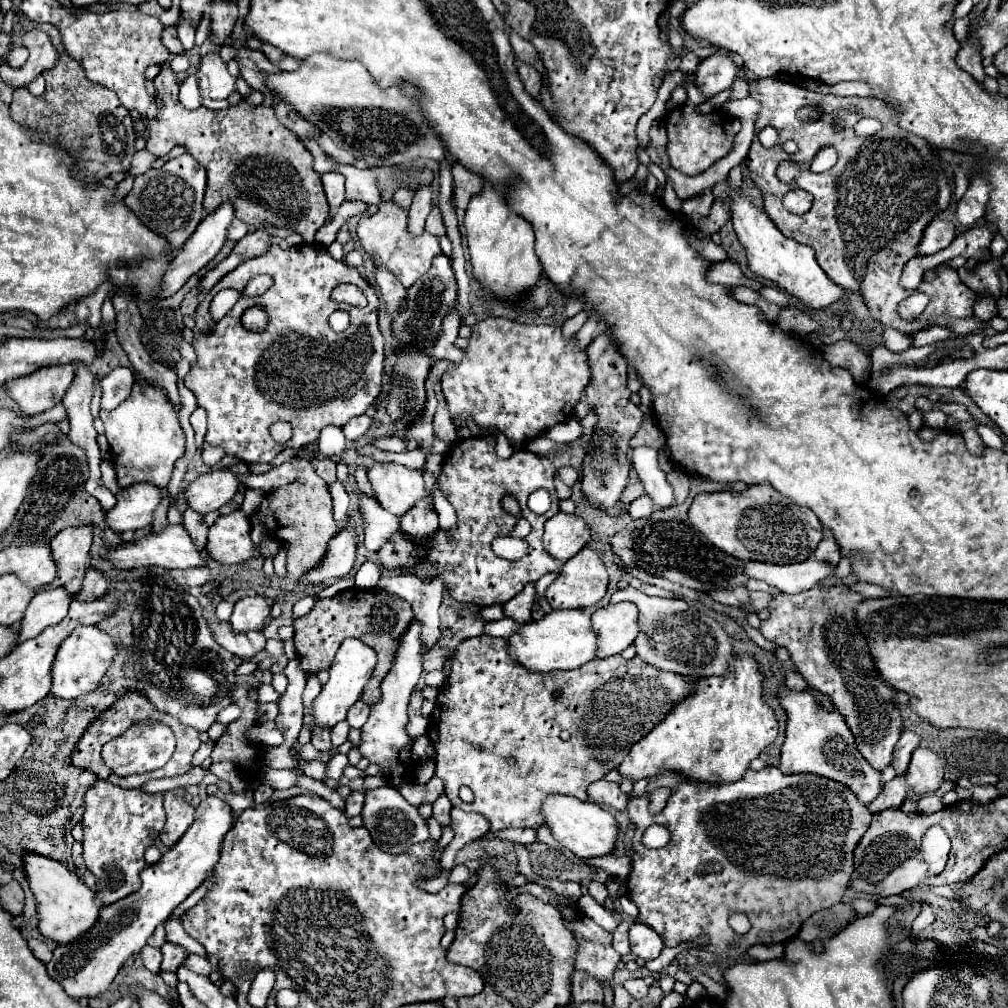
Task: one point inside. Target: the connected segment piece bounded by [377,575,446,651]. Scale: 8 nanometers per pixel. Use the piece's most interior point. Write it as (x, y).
(425, 598)

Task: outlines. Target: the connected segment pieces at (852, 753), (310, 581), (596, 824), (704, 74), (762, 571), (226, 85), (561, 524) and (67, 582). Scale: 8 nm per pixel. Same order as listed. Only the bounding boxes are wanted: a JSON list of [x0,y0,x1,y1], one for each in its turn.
[[779,689,881,803],[299,531,355,585],[541,795,617,859],[695,55,737,99],[745,557,835,593],[197,51,235,99],[543,511,591,563],[49,525,93,595]]

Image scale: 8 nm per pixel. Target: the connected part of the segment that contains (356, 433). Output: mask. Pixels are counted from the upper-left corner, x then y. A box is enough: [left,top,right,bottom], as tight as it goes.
[343,415,371,443]

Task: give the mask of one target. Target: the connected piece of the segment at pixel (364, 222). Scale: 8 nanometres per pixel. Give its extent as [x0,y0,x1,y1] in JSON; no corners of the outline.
[357,201,441,289]

